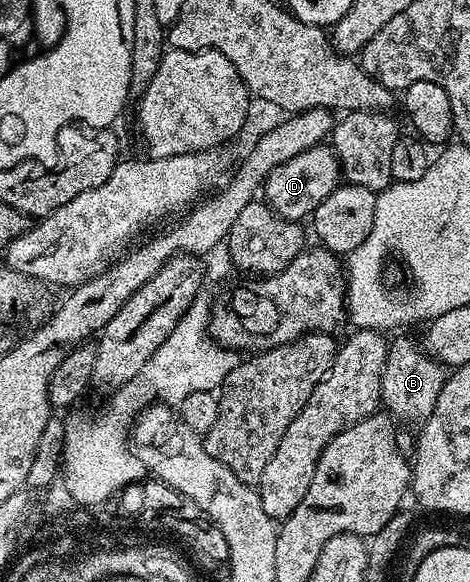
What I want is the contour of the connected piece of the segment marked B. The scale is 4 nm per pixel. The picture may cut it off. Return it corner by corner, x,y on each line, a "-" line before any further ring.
413,338
392,339
389,342
387,360
383,364
381,377
382,407
398,423
424,424
435,408
435,400
439,400
439,392
443,388
446,377
446,367
430,356
418,339
417,342

